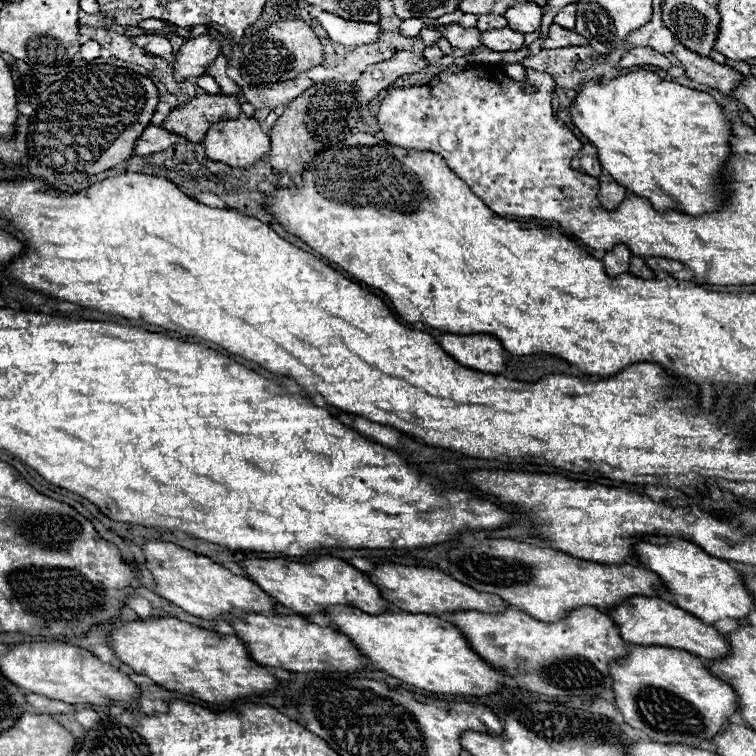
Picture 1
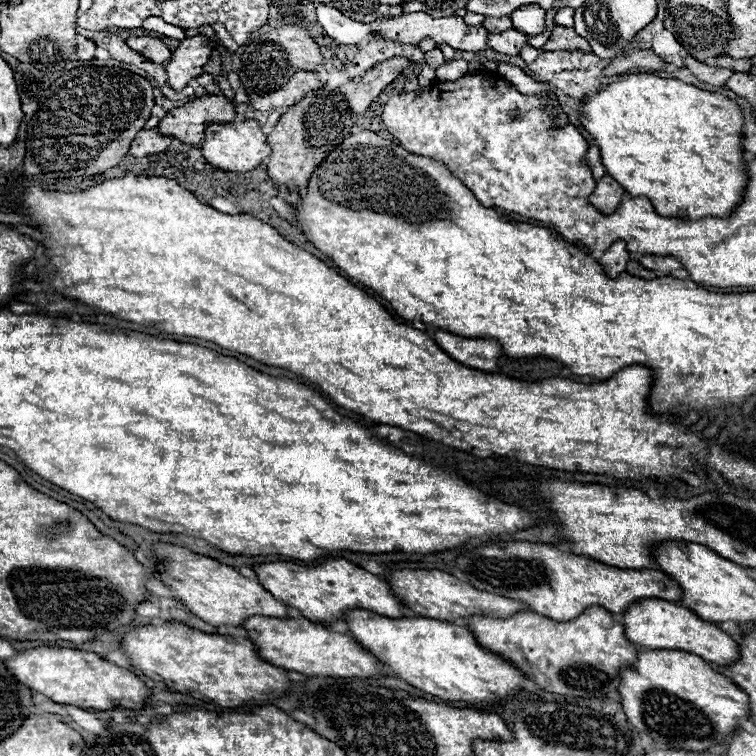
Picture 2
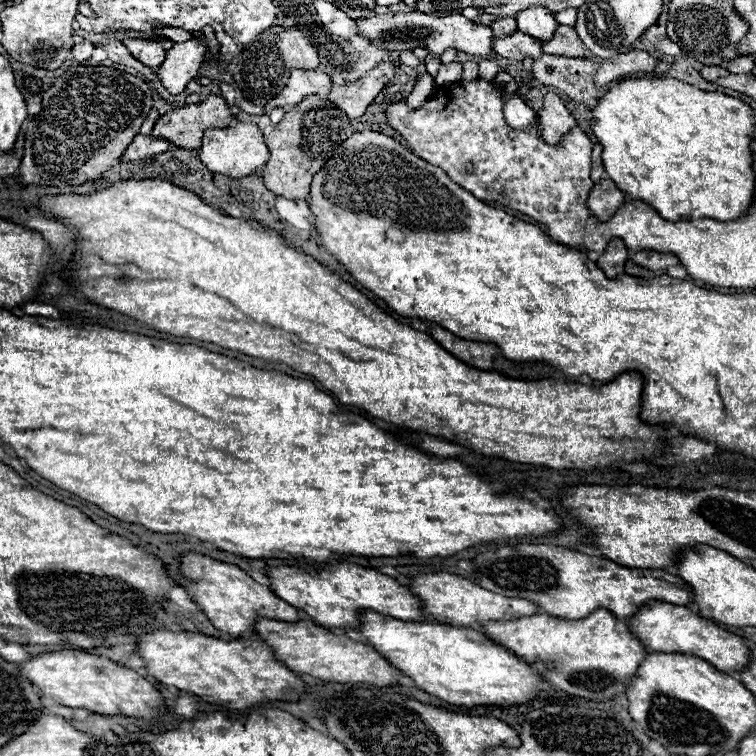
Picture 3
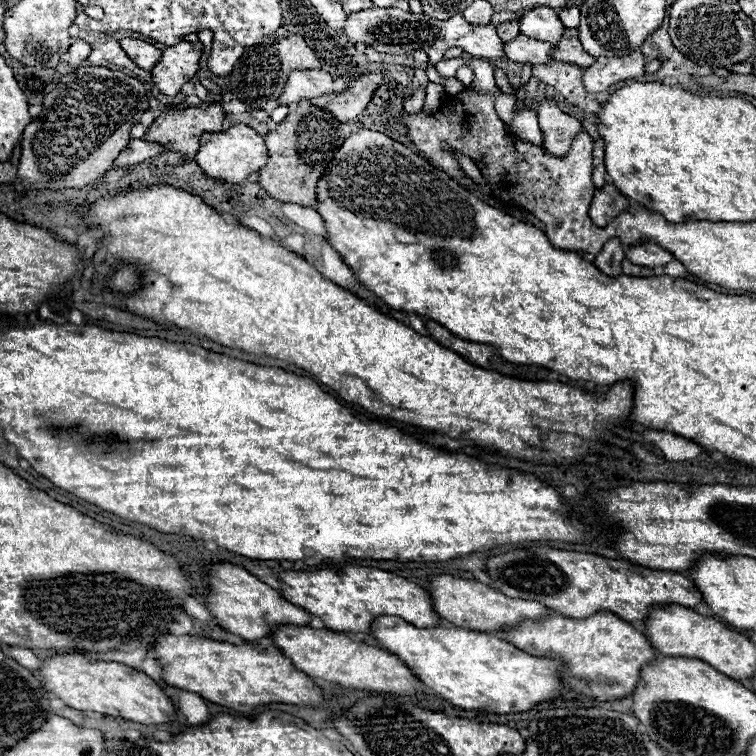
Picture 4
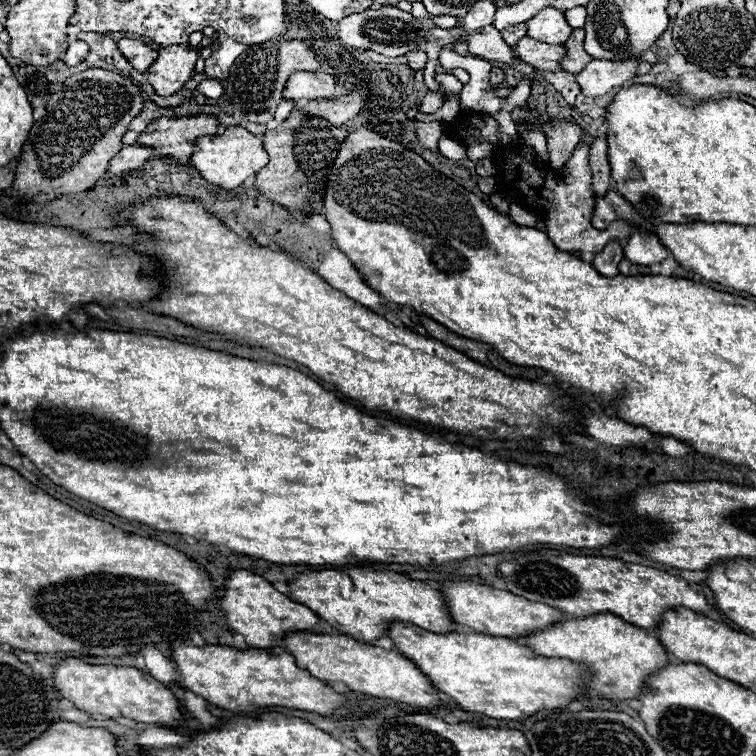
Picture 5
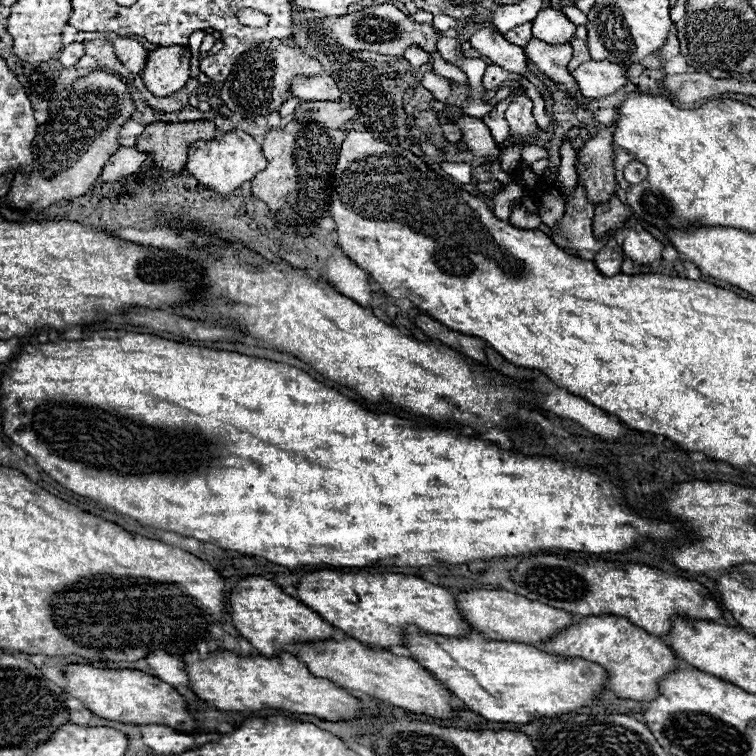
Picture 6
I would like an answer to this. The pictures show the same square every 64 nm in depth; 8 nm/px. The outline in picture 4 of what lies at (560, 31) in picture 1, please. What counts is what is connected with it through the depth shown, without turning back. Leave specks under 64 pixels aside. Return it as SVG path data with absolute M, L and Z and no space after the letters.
M566 28L562 38L554 44L550 56L558 62L572 62L572 64L578 64L578 66L592 66L594 64L594 56L588 56L578 40L578 30L576 28Z

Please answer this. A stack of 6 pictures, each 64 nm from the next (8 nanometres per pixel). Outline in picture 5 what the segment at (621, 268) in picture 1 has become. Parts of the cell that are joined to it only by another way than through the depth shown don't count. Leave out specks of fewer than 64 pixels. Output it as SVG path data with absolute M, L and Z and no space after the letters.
M610 240L602 252L598 252L594 256L594 268L604 274L604 276L616 276L618 274L618 264L620 260L624 258L624 252L622 252L622 244L620 240Z

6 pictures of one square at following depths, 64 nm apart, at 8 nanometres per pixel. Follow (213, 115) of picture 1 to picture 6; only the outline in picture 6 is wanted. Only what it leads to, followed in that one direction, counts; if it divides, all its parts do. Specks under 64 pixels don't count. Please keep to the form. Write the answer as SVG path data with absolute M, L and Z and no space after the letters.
M152 122L138 136L136 148L148 152L158 168L180 172L186 164L190 144L214 138L214 122Z

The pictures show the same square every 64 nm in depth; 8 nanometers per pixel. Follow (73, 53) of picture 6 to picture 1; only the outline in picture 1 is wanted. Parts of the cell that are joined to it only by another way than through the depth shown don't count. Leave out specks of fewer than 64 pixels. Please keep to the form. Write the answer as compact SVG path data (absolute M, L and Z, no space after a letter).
M88 40L82 44L82 56L84 60L94 60L94 58L100 58L100 44L94 42L94 40Z

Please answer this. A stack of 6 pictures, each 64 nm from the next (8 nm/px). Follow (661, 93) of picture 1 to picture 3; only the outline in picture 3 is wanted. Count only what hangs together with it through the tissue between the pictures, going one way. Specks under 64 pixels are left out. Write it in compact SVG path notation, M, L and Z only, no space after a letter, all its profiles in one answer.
M624 78L598 98L592 108L594 136L602 144L602 162L608 176L630 198L646 200L662 218L680 220L734 220L746 214L754 196L754 156L750 150L752 108L738 98L704 92L674 78Z

